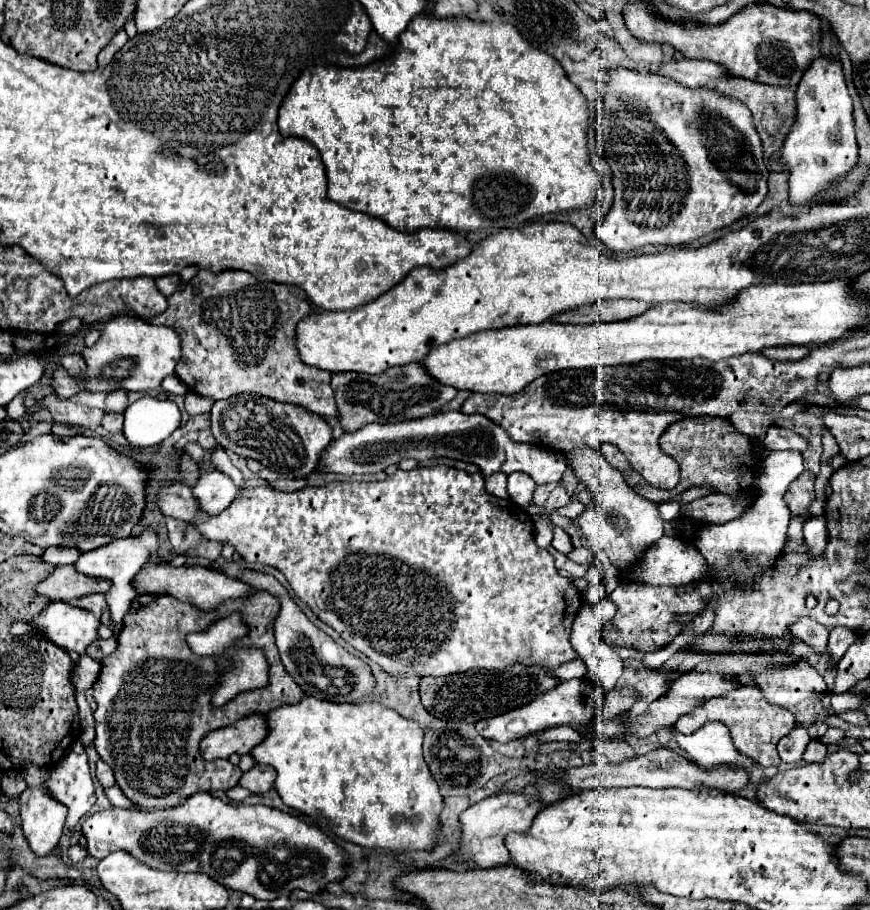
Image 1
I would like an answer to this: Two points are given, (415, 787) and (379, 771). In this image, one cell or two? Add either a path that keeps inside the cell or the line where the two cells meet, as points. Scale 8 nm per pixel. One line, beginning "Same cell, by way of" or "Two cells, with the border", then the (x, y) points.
Same cell, by way of (415, 786), (405, 770)

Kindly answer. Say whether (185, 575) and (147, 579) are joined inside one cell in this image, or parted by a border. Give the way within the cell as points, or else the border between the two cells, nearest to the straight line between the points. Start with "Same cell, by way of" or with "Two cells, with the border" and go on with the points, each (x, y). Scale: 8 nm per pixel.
Same cell, by way of (166, 573)

